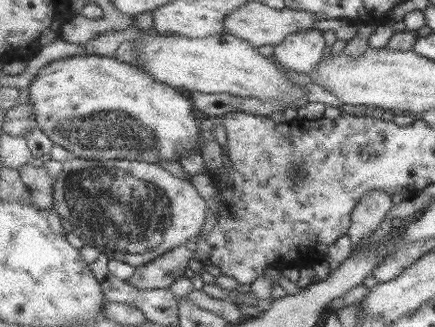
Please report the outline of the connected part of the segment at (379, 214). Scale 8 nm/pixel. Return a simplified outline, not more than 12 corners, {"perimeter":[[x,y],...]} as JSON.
{"perimeter":[[386,190],[365,195],[351,213],[348,237],[368,239],[394,207]]}

